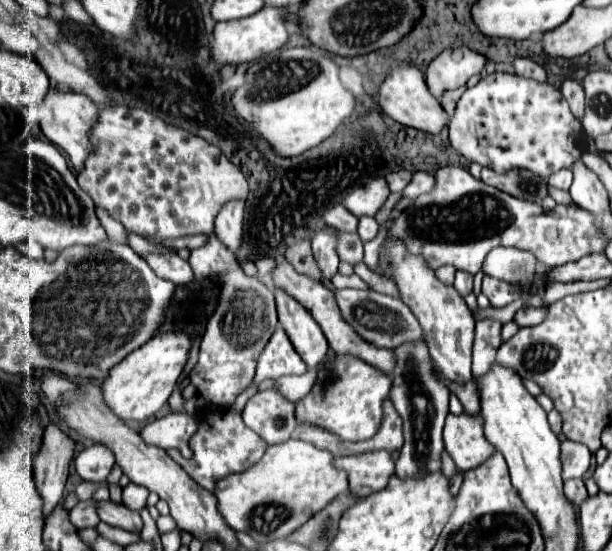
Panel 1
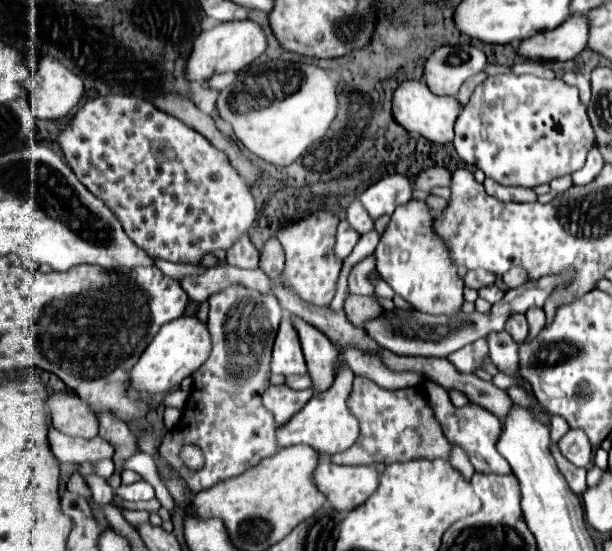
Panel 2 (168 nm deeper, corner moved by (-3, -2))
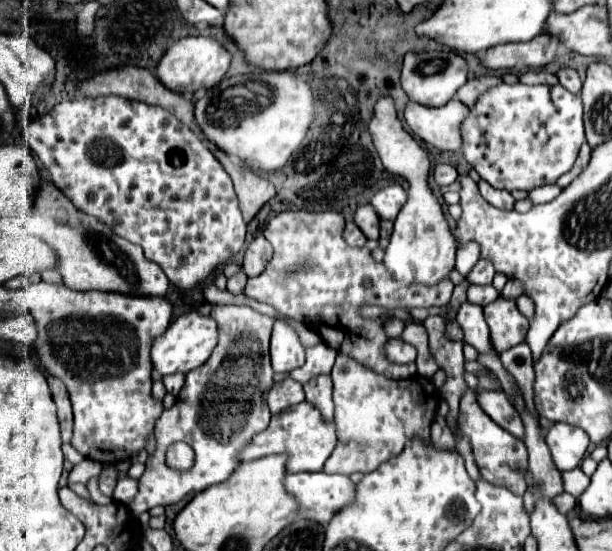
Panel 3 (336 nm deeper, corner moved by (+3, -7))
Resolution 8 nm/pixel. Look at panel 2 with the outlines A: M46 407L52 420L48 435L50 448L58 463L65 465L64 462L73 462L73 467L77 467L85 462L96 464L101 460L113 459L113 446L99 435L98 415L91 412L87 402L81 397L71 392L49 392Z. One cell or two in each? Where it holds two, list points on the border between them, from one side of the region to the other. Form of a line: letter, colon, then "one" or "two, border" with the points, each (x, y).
A: two, border (52, 425), (67, 434), (79, 435), (85, 438), (98, 435)

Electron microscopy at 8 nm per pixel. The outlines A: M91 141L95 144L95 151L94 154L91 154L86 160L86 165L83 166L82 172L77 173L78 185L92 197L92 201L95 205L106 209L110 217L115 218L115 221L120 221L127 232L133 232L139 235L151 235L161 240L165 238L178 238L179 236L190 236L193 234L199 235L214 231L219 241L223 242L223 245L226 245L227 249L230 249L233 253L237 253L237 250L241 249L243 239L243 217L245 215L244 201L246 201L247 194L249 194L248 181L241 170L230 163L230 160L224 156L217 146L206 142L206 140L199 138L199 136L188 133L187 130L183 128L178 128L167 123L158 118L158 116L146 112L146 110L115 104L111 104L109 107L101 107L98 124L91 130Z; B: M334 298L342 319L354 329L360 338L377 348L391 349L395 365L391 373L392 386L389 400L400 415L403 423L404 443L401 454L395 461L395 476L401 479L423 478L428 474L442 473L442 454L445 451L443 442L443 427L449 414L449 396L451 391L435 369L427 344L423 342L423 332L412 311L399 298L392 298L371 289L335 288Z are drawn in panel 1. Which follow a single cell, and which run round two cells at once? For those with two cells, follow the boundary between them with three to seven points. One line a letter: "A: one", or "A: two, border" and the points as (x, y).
A: two, border (243, 202), (240, 199), (228, 200), (214, 216), (214, 230)
B: two, border (422, 341), (406, 341), (391, 349)

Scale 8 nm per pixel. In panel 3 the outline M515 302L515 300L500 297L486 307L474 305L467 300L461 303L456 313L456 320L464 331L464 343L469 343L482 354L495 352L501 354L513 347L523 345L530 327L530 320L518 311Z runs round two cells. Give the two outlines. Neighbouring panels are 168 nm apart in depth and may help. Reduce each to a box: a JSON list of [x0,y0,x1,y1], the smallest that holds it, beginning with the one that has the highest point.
[[483,297,530,354],[456,300,495,353]]

